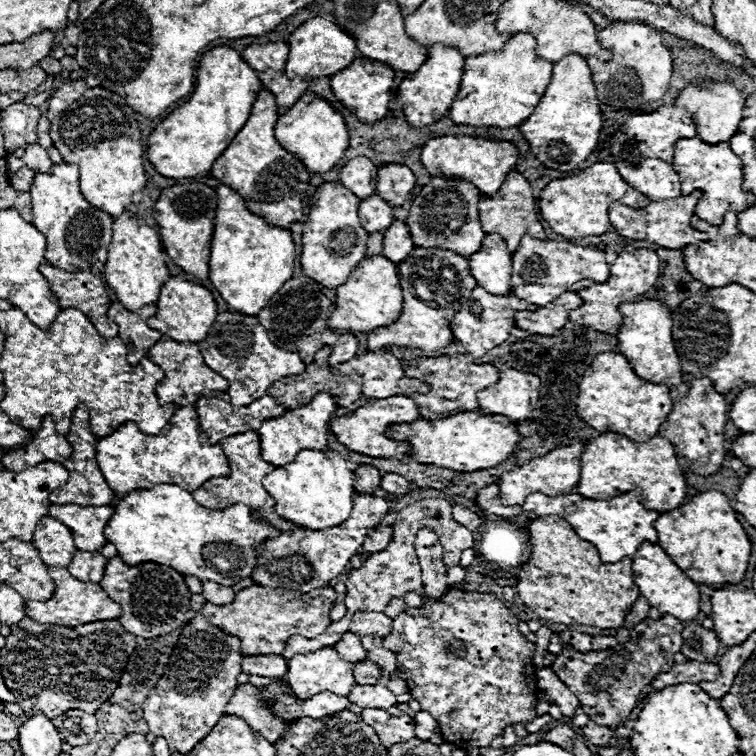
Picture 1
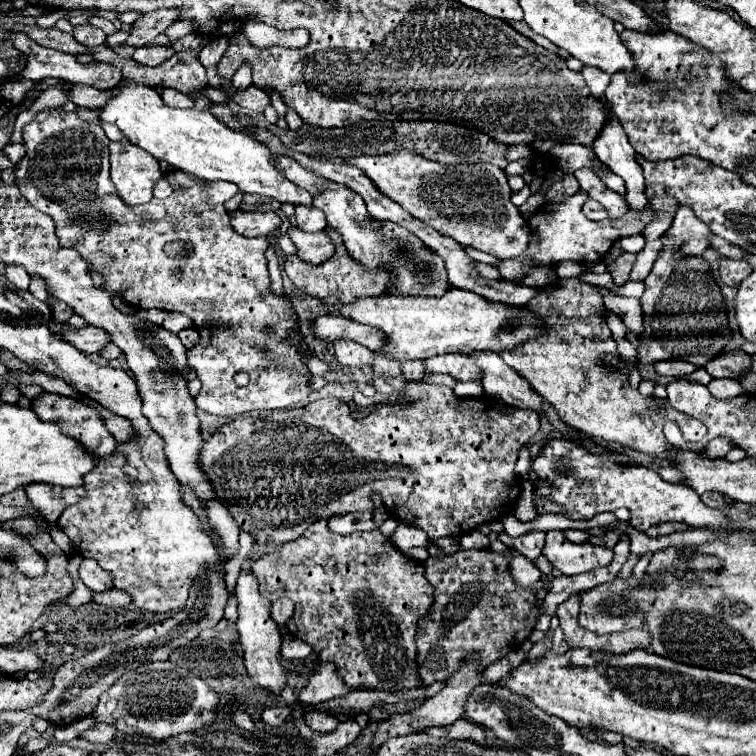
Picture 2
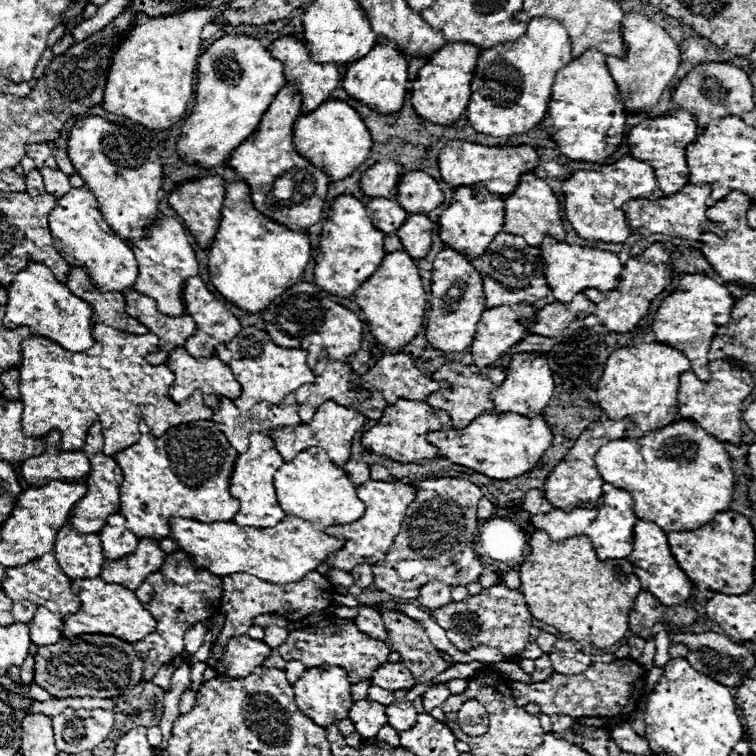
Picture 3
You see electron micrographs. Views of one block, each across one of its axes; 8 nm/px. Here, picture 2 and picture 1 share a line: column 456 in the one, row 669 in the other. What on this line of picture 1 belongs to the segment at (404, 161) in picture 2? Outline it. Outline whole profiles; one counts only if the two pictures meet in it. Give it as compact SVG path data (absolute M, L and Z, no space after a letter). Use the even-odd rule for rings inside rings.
M196 614L180 632L180 638L174 646L174 652L170 654L170 662L164 670L164 676L158 680L158 684L150 690L146 702L144 702L144 720L152 734L166 738L168 748L172 752L184 752L188 754L208 732L218 724L220 716L224 716L224 706L232 698L236 686L238 686L238 674L242 672L242 652L240 652L240 640L236 636L230 636L222 632L220 628L212 626L208 620L204 620L202 614Z

